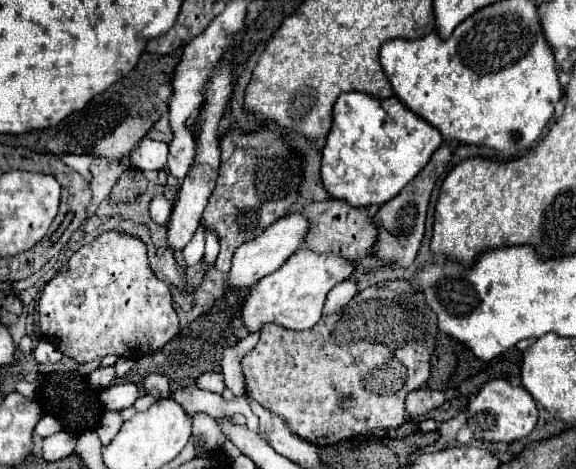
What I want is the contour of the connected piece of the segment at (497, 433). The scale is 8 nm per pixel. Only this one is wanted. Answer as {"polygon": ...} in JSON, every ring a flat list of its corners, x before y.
{"polygon":[[497,378,487,382,479,394,469,402,467,426,477,440,485,442,515,442,525,438,537,424,537,404,523,386,511,386,507,380]]}

